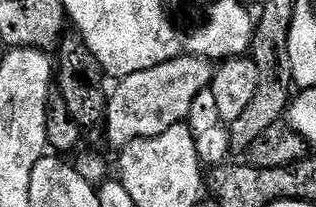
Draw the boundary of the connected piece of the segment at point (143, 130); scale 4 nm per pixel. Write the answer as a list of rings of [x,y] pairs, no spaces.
[[[184,56],[118,79],[114,83],[115,91],[110,91],[105,115],[105,131],[112,144],[115,148],[122,148],[136,138],[161,136],[166,129],[182,123],[191,110],[193,100],[210,87],[214,74],[212,59]]]

